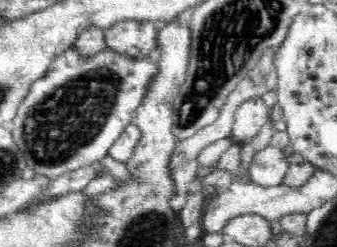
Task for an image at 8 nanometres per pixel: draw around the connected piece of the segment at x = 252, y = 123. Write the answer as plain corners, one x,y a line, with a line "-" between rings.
260,97
244,102
234,112
231,136
240,145
249,143
268,119
269,108

